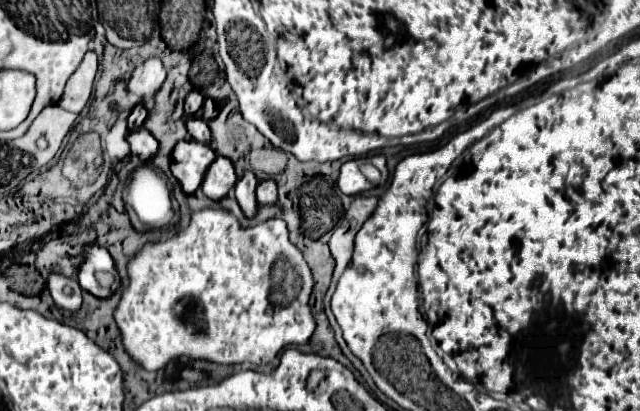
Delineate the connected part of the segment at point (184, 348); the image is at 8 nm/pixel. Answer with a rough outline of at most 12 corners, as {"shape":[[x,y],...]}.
{"shape":[[225,208],[147,242],[113,318],[147,372],[307,344],[287,224]]}

